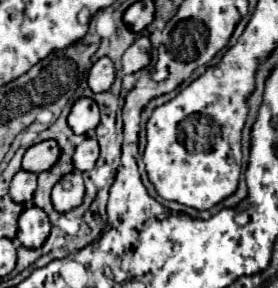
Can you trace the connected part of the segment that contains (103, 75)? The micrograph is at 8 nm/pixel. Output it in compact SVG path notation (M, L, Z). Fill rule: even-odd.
M100 58L92 64L90 76L88 76L88 86L92 92L106 92L114 82L114 64L110 58Z

